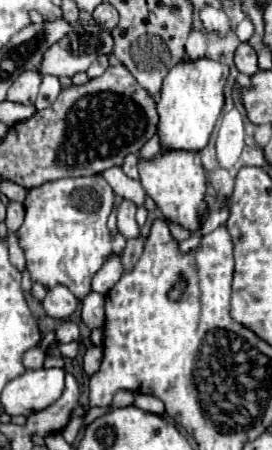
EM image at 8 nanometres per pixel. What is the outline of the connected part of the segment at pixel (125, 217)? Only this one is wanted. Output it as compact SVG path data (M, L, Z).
M123 199L117 207L117 229L125 235L125 239L139 235L139 225L135 221L135 213L137 213L137 205L129 199Z

